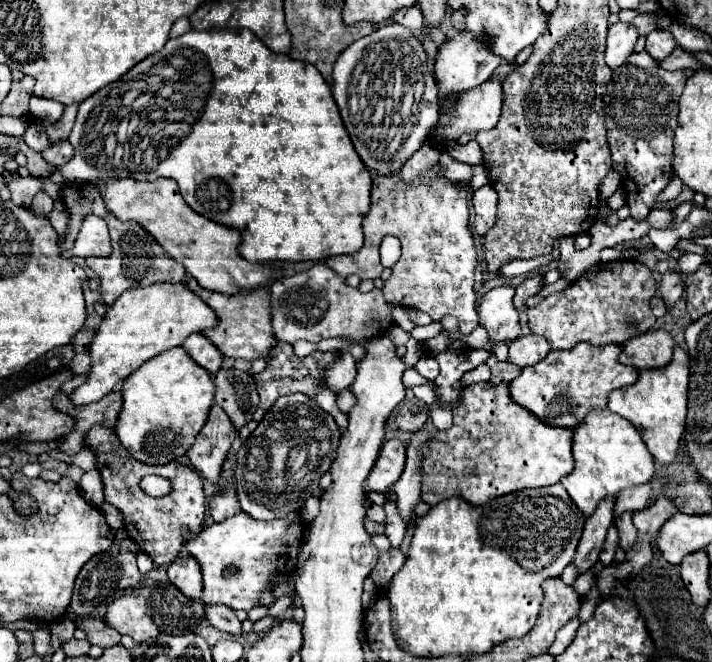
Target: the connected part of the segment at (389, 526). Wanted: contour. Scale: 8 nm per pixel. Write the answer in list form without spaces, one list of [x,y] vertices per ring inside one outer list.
[[[385,503],[385,513],[387,513],[387,521],[385,521],[385,535],[391,541],[391,551],[397,549],[405,537],[405,521],[401,521],[397,517],[397,507],[395,503]]]

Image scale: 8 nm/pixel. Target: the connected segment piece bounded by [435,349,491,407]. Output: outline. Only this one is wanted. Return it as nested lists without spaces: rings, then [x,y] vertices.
[[[469,349],[465,353],[453,353],[453,351],[443,351],[441,355],[435,355],[441,371],[435,379],[435,385],[439,387],[437,397],[447,405],[453,407],[455,401],[459,399],[461,393],[461,377],[465,371],[471,371],[473,367],[485,363],[491,353],[487,349]]]

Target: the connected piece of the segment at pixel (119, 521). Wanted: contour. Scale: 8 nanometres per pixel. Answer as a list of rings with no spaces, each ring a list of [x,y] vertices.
[[[103,503],[101,511],[103,511],[103,515],[105,515],[105,519],[113,531],[117,531],[123,525],[123,515],[111,503]]]

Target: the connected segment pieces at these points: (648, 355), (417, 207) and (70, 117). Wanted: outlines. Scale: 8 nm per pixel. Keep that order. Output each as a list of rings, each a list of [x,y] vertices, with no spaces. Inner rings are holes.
[[[647,331],[643,335],[637,335],[629,339],[623,345],[623,353],[619,355],[619,361],[623,365],[633,365],[637,369],[655,369],[665,367],[671,361],[673,349],[677,347],[675,339],[663,331]]]
[[[425,141],[421,149],[417,149],[397,173],[393,175],[375,175],[373,179],[373,193],[371,193],[371,211],[363,219],[365,241],[381,241],[385,235],[393,235],[401,241],[401,257],[393,265],[393,275],[383,285],[383,295],[387,302],[400,304],[404,307],[415,307],[427,314],[435,322],[440,322],[446,315],[455,316],[459,322],[459,331],[469,335],[473,327],[477,327],[477,295],[473,291],[473,271],[477,265],[477,253],[473,245],[473,235],[469,229],[469,209],[467,209],[467,195],[469,189],[477,189],[487,181],[485,169],[473,175],[469,187],[461,187],[459,183],[447,179],[439,167],[441,151],[431,143]]]
[[[75,103],[75,105],[67,105],[63,117],[61,117],[55,125],[49,125],[49,127],[47,127],[47,135],[49,135],[51,143],[57,143],[57,141],[63,141],[63,139],[69,137],[71,127],[73,127],[73,123],[75,123],[77,107],[79,107],[77,103]]]

